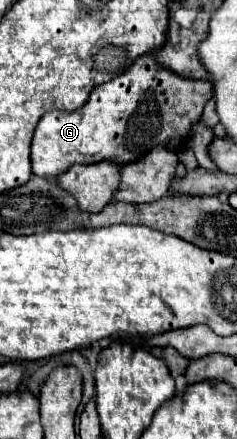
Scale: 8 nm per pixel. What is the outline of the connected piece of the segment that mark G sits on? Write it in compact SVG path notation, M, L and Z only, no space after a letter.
M146 53L138 57L124 73L120 73L112 81L96 85L84 107L76 111L44 113L32 137L32 147L30 147L32 173L38 177L58 177L66 173L74 163L98 163L104 159L112 159L120 165L126 165L126 163L138 161L160 143L168 143L172 149L180 149L188 141L192 123L202 117L202 109L212 95L214 95L214 89L210 81L180 77L170 69L160 67L154 61L152 53Z

